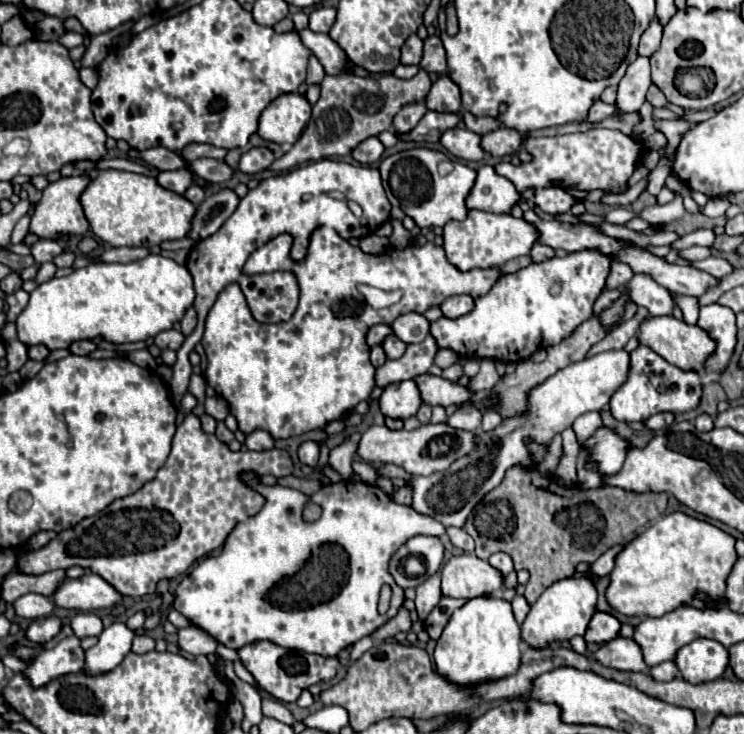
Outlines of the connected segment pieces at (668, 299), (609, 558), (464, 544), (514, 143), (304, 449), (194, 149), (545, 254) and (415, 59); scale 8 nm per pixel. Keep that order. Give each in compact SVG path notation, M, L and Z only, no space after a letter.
M634 275L628 281L628 295L636 305L644 305L650 315L670 315L674 309L672 295L648 275Z
M616 545L612 549L608 549L604 555L600 555L600 559L596 559L592 565L590 565L590 575L596 575L596 577L604 577L612 571L614 567L614 557L618 555L618 551L622 549L622 545Z
M448 527L446 533L448 533L448 537L450 537L450 541L452 541L454 547L458 547L458 549L462 549L466 553L474 553L474 541L472 541L472 537L464 529Z
M500 127L500 129L484 135L480 139L480 147L494 157L504 157L504 155L514 155L520 147L520 141L522 141L522 135L518 131Z
M304 441L298 447L298 459L300 459L300 463L310 465L310 467L314 467L318 463L318 453L320 453L320 443L316 443L316 441Z
M192 143L182 151L182 157L188 161L200 159L200 157L212 157L212 159L224 159L226 157L226 149L218 149L212 145L202 145L202 143Z
M536 243L528 255L532 257L532 261L534 261L534 263L540 263L540 261L552 259L552 257L554 257L554 249L550 249L550 247L546 247L546 245Z
M410 35L402 47L402 63L418 65L420 59L422 59L422 41L418 39L418 35Z

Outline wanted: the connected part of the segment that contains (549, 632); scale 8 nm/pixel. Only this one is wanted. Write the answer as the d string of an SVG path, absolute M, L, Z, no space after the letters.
M568 577L556 581L538 597L538 601L530 607L524 623L520 625L522 643L534 649L546 649L552 643L570 641L576 635L584 635L588 621L596 611L596 599L598 599L596 587L586 577Z

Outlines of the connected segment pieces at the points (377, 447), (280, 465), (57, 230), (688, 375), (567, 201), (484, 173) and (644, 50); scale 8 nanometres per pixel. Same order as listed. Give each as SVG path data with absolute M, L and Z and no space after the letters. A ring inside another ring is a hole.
M446 423L422 425L422 427L414 429L414 431L404 431L404 429L402 431L390 431L388 427L382 425L382 427L370 427L362 435L360 445L358 445L358 455L366 463L378 463L378 465L394 463L394 465L402 467L410 475L430 475L430 473L436 473L436 471L444 471L456 457L466 455L472 449L472 437L474 437L474 433L452 429ZM448 435L452 435L452 441L450 441L446 453L442 449L440 451L434 451L432 449L432 443L436 443L436 441L440 443Z
M190 413L184 417L182 425L176 429L176 435L172 439L172 451L168 455L166 465L158 471L156 479L146 483L134 495L116 499L96 517L82 519L80 523L76 523L76 527L70 527L68 531L58 533L58 537L54 537L46 547L36 549L36 551L20 549L16 555L16 569L24 575L44 575L48 571L68 569L68 567L78 565L106 579L122 595L132 595L132 597L150 595L154 593L156 583L160 579L174 579L182 575L196 559L222 547L228 533L240 521L256 515L262 509L264 497L242 481L244 473L252 473L260 479L264 475L286 477L286 475L292 475L292 471L294 471L292 459L286 451L282 449L240 450L234 453L228 449L226 443L218 441L216 435L204 433L200 427L200 419Z
M72 175L72 177L60 177L58 181L50 183L44 193L42 199L34 205L34 213L30 219L30 227L28 233L36 235L38 239L60 239L60 237L80 237L84 235L90 225L82 213L82 205L80 205L80 193L88 187L90 179L82 177L82 175Z
M638 345L630 353L630 369L628 379L624 385L610 397L610 411L618 421L646 421L656 413L672 411L672 413L684 413L694 407L698 407L702 395L702 383L700 375L696 371L682 371L676 365L662 359L658 353L654 353L650 347Z
M542 187L542 189L536 191L536 197L534 197L534 203L544 213L550 213L550 215L570 213L574 201L576 201L576 197L570 195L570 193L566 193L560 187Z
M482 165L478 169L476 185L468 195L468 209L488 211L488 213L510 213L512 207L520 201L520 193L506 179L494 173L490 165Z
M652 19L650 27L642 33L640 47L638 47L638 55L652 57L656 53L656 49L660 47L660 39L662 39L662 25L658 23L658 19Z

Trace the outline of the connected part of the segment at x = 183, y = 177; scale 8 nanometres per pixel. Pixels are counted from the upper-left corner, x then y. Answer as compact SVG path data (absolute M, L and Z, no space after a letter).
M186 167L182 169L174 169L174 171L162 171L158 175L158 183L164 187L164 189L170 189L178 195L184 195L184 191L194 183L194 173Z

